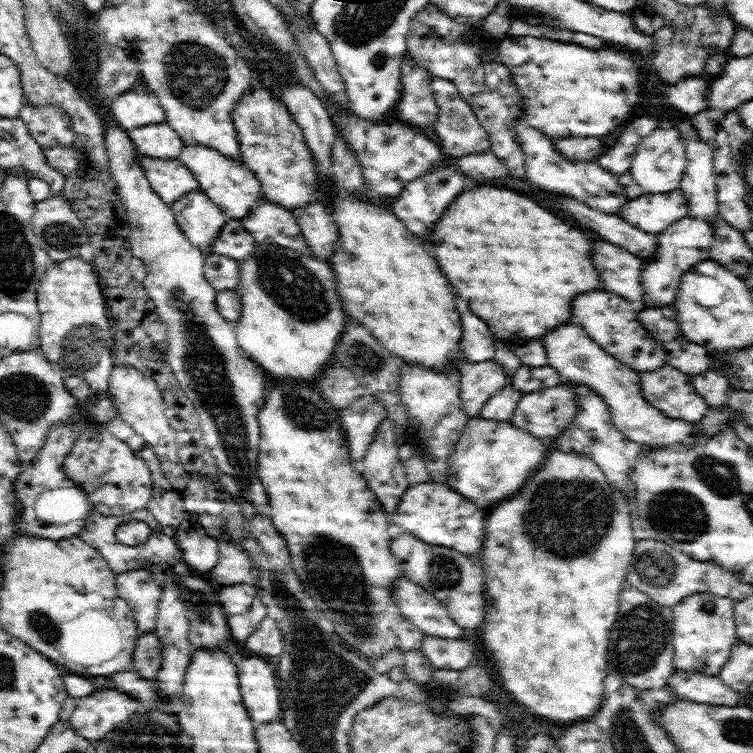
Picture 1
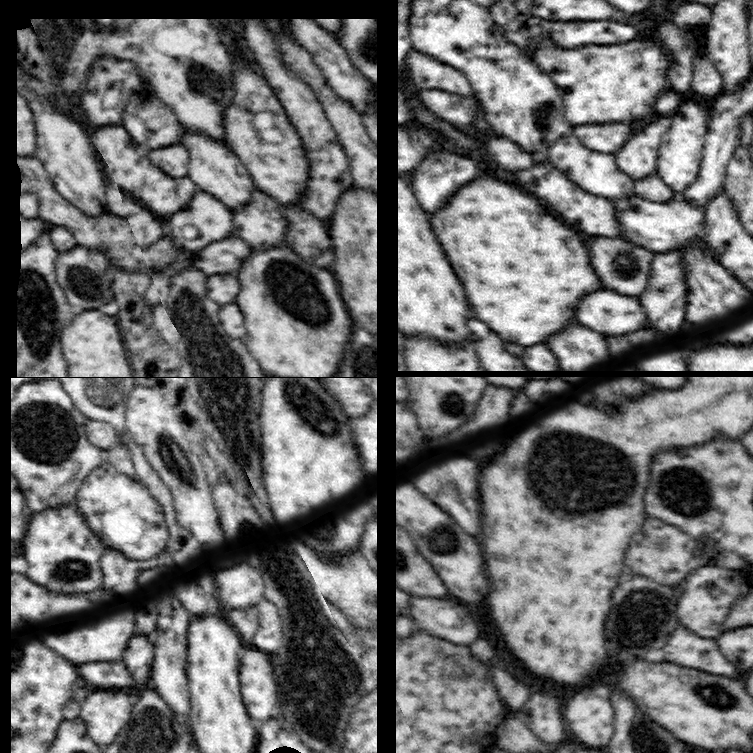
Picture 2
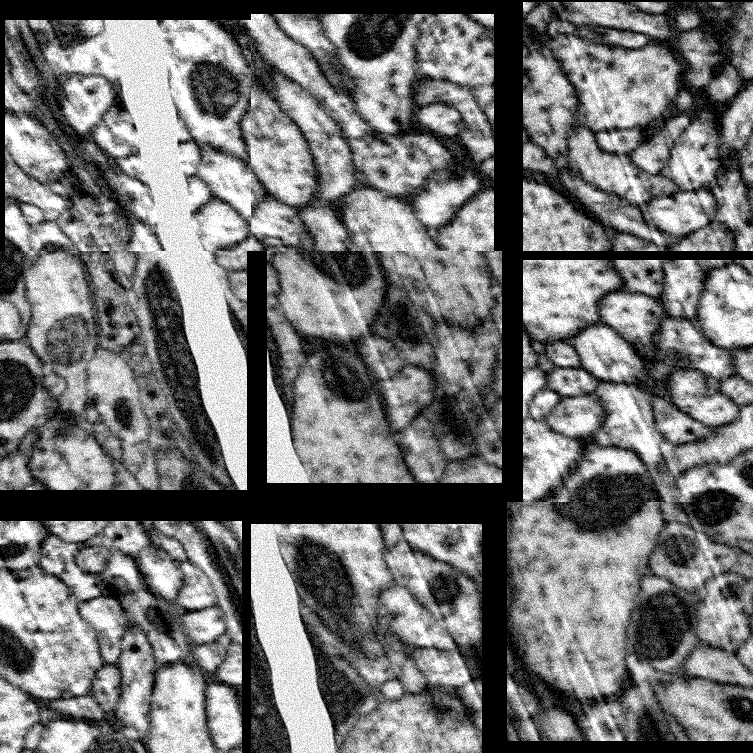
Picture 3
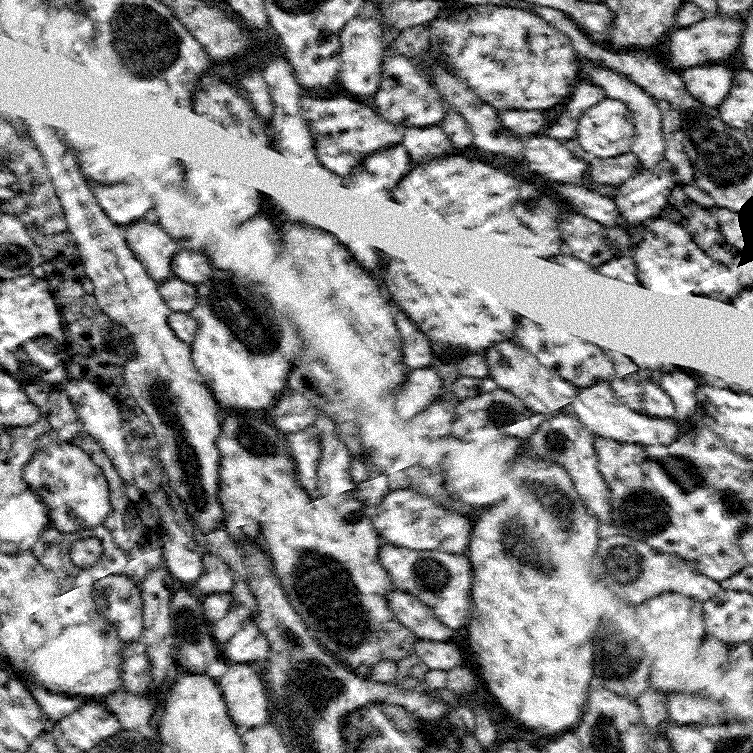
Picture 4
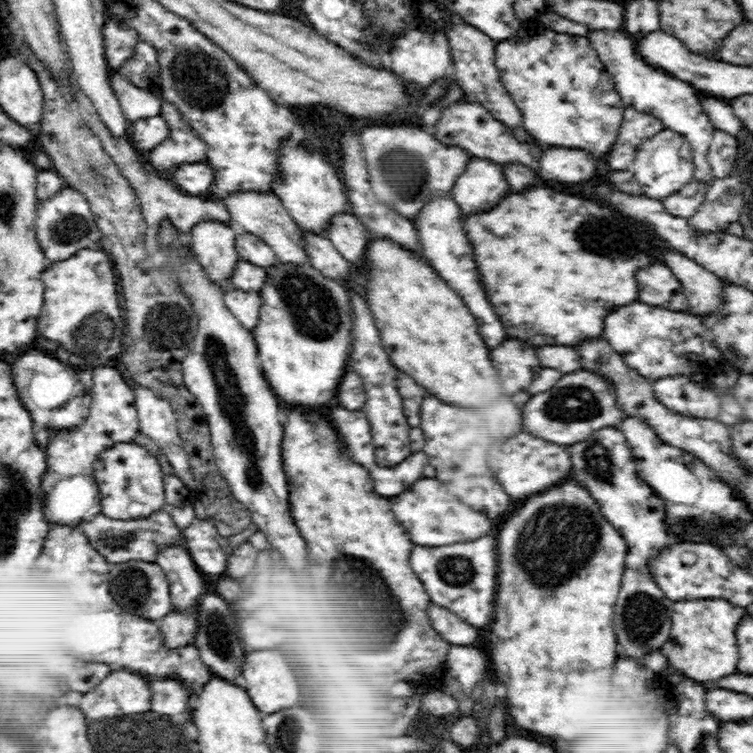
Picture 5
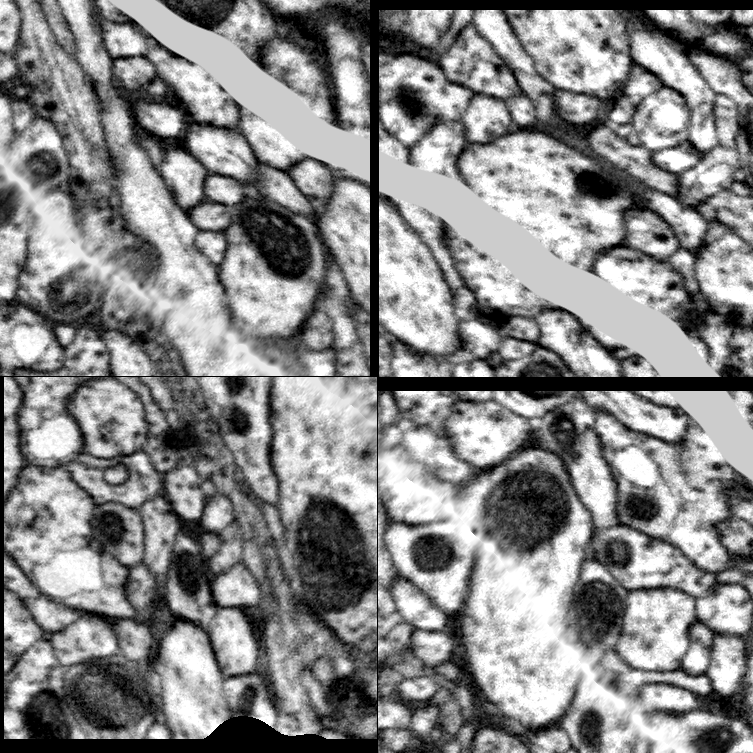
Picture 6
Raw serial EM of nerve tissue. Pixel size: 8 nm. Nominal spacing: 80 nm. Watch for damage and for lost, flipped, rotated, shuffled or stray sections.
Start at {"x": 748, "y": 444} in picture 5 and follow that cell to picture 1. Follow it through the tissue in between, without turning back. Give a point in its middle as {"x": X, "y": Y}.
{"x": 715, "y": 503}

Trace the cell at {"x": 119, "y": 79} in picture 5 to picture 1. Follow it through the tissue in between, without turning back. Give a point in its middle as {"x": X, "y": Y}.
{"x": 139, "y": 106}

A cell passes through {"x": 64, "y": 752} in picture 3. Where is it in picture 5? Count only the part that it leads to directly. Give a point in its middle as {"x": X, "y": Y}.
{"x": 122, "y": 693}

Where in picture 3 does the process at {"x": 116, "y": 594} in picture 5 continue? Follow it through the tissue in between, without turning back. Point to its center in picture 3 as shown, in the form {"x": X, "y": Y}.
{"x": 106, "y": 616}

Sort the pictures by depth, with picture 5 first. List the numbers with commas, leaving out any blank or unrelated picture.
5, 6, 4, 1, 3, 2

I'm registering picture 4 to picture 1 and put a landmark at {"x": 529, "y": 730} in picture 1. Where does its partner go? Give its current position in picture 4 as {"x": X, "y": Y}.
{"x": 513, "y": 732}

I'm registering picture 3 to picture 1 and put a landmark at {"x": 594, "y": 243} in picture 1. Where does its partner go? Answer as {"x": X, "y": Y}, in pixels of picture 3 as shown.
{"x": 629, "y": 241}

